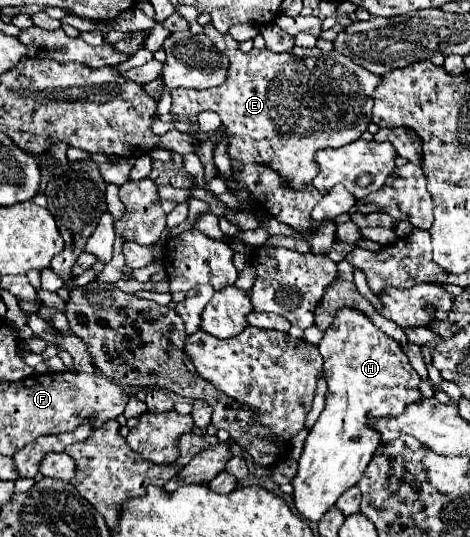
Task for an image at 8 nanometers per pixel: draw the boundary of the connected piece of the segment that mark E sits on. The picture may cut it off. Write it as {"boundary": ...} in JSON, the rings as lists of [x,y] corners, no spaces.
{"boundary":[[[207,23],[203,31],[229,57],[229,77],[213,89],[171,89],[171,113],[187,121],[195,121],[201,111],[219,113],[223,121],[221,133],[231,137],[231,159],[267,163],[281,173],[289,187],[303,189],[317,175],[313,155],[319,149],[343,147],[359,139],[371,123],[367,99],[371,99],[381,77],[355,65],[351,59],[317,47],[293,47],[285,53],[273,53],[269,49],[243,53],[237,41],[229,33],[219,33],[213,23]]]}

